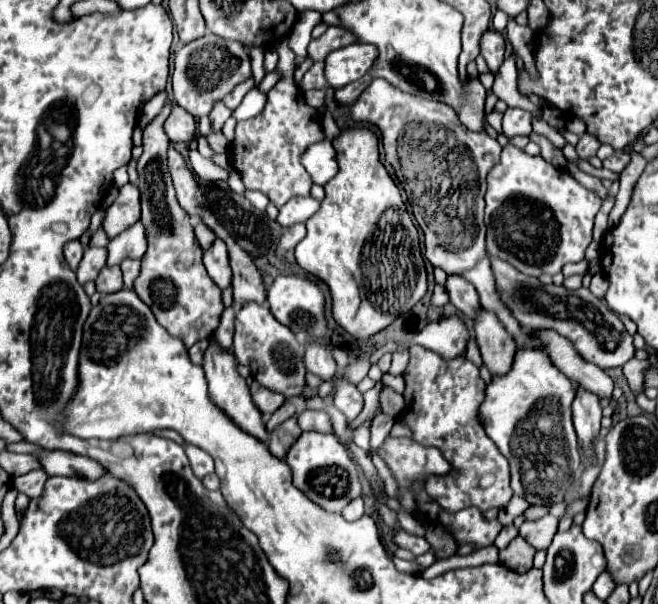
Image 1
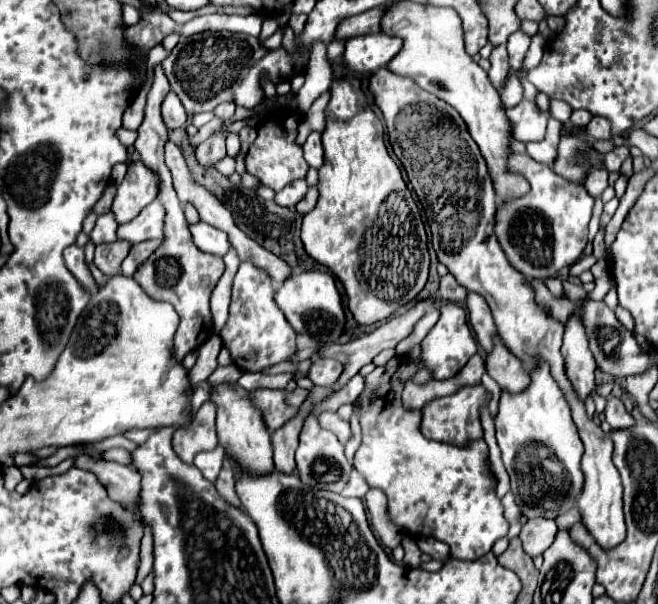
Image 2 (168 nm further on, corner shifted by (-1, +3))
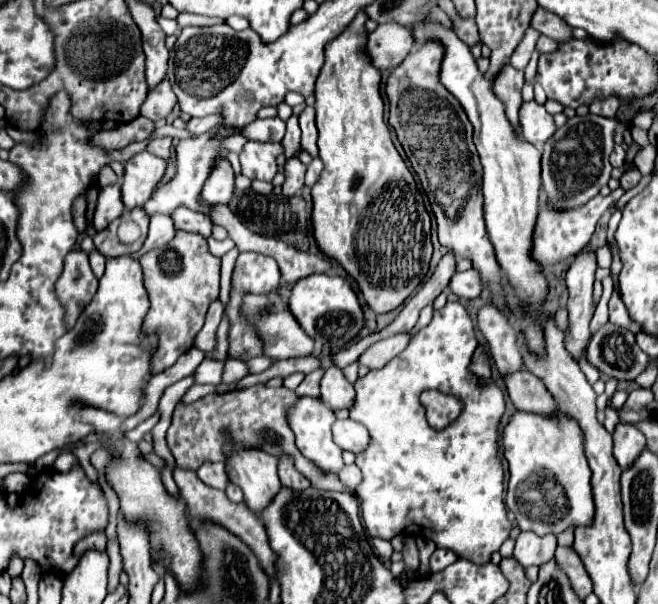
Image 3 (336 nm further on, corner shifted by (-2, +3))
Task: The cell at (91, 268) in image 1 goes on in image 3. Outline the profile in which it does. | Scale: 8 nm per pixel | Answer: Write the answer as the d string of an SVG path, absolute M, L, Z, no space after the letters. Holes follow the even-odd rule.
M120 184L100 188L96 210L94 210L94 226L96 226L96 230L104 230L122 212L124 212L124 204L122 204L122 198L120 198Z

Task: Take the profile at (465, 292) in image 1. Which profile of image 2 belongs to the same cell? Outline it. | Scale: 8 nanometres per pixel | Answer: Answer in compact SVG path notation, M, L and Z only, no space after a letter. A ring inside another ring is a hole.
M469 292L467 300L465 300L465 306L469 310L469 322L475 330L475 336L479 340L479 344L483 346L485 352L489 352L491 346L493 346L493 336L497 334L497 328L495 328L493 316L491 316L491 310L489 310L485 298L475 294L475 292Z

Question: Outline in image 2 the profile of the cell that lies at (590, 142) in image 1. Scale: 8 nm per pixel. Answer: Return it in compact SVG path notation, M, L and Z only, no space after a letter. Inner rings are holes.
M595 116L589 124L587 124L587 134L595 140L609 140L611 138L611 124L601 118L601 116Z

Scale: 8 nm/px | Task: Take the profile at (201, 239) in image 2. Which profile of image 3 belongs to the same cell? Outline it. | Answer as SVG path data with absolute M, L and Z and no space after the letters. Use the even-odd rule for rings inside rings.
M184 206L176 208L176 212L172 212L172 220L174 220L174 226L178 230L198 232L204 238L208 238L212 234L212 222L210 222L210 218L200 214L200 212L194 212L190 208L184 208Z

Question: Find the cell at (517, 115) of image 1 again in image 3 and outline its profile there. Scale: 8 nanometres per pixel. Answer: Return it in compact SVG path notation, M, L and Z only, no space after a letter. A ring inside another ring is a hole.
M534 100L524 102L520 108L520 126L522 126L522 136L530 144L544 144L556 130L556 124L552 116L546 112L544 106L536 104Z

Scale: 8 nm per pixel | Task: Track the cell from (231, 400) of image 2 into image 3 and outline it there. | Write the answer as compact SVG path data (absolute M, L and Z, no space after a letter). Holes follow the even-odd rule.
M242 450L230 456L226 462L230 482L242 490L246 506L256 516L262 514L262 510L274 500L276 492L282 488L276 466L278 460L260 450Z

